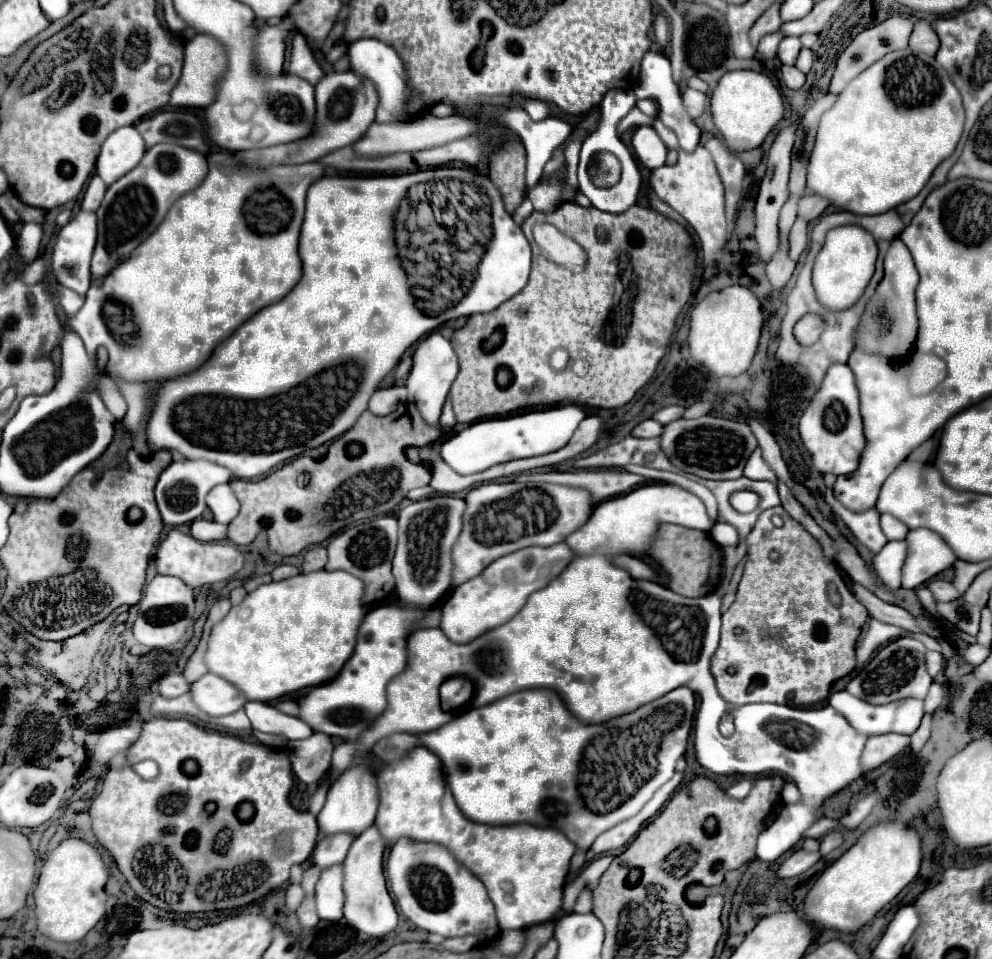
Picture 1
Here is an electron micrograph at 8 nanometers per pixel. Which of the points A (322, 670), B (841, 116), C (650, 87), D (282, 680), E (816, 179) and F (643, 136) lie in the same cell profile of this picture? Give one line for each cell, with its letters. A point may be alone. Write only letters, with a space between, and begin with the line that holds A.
A D
B E
C
F

